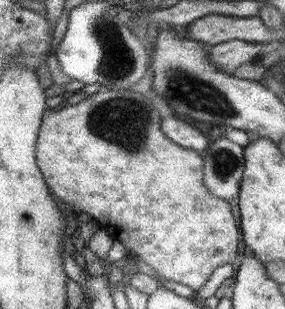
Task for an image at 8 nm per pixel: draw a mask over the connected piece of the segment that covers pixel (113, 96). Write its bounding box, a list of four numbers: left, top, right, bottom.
[35,88,239,292]

